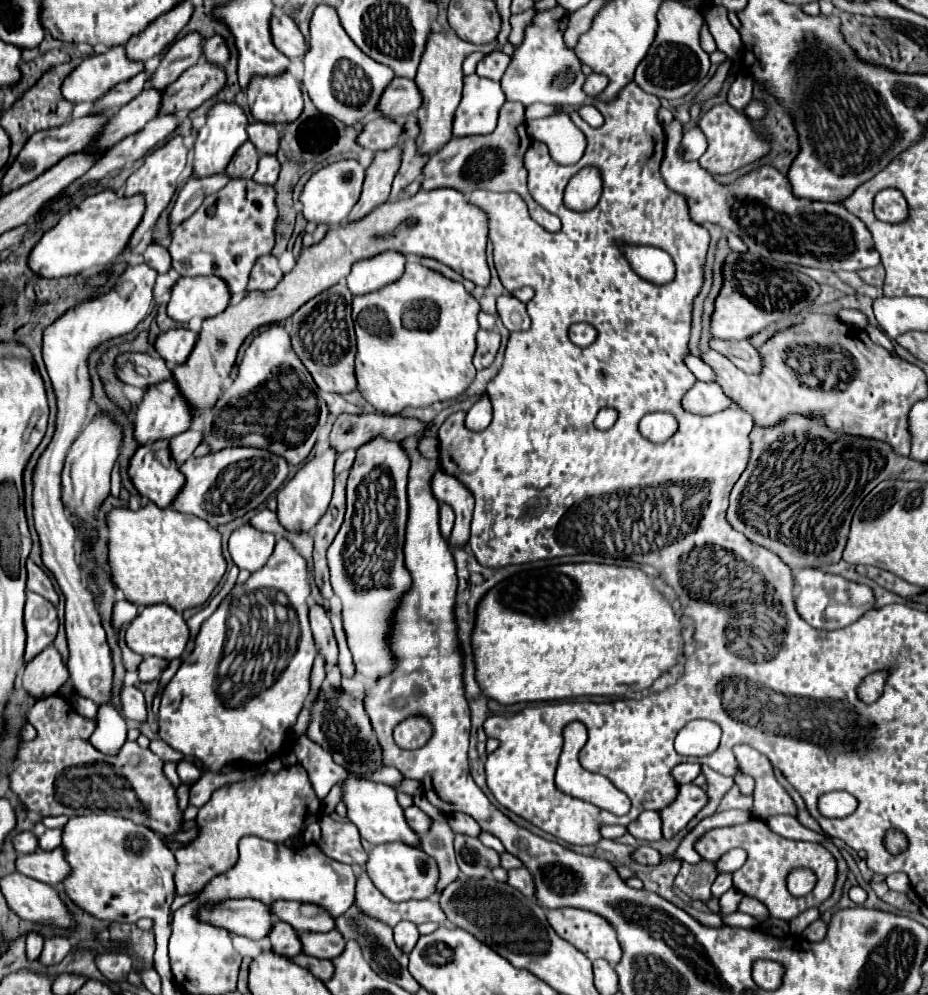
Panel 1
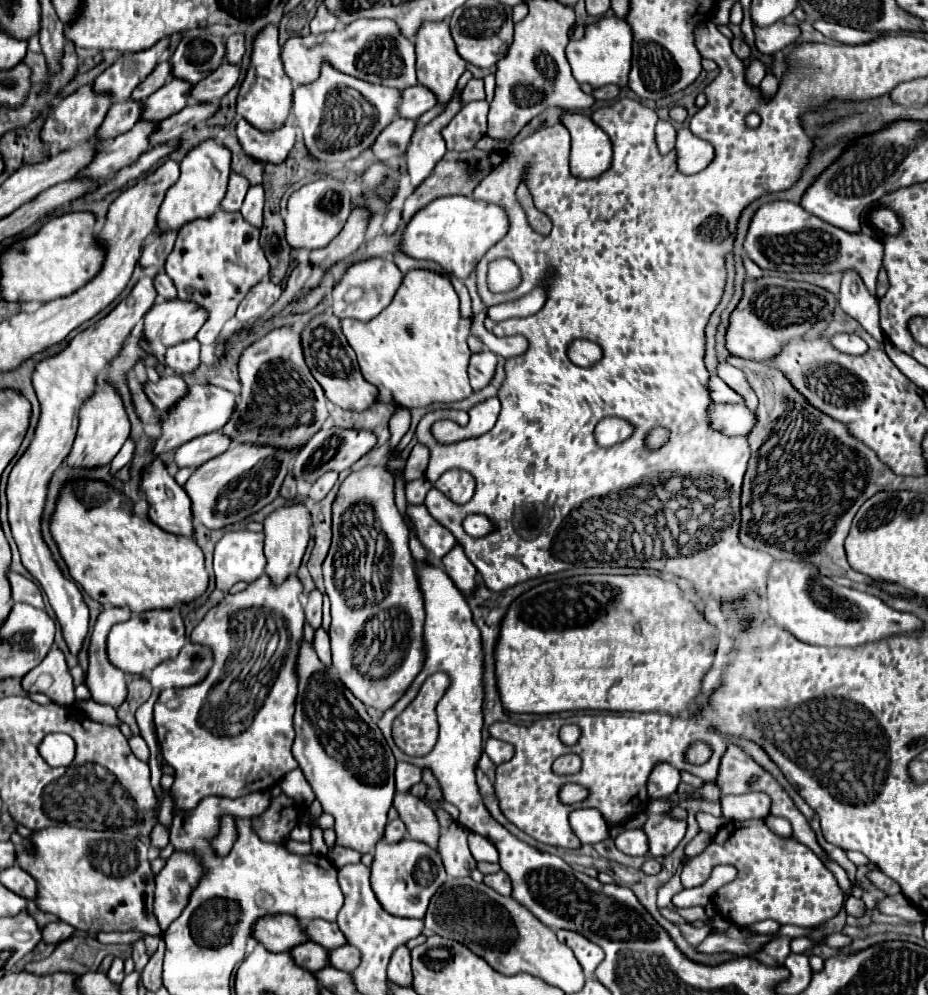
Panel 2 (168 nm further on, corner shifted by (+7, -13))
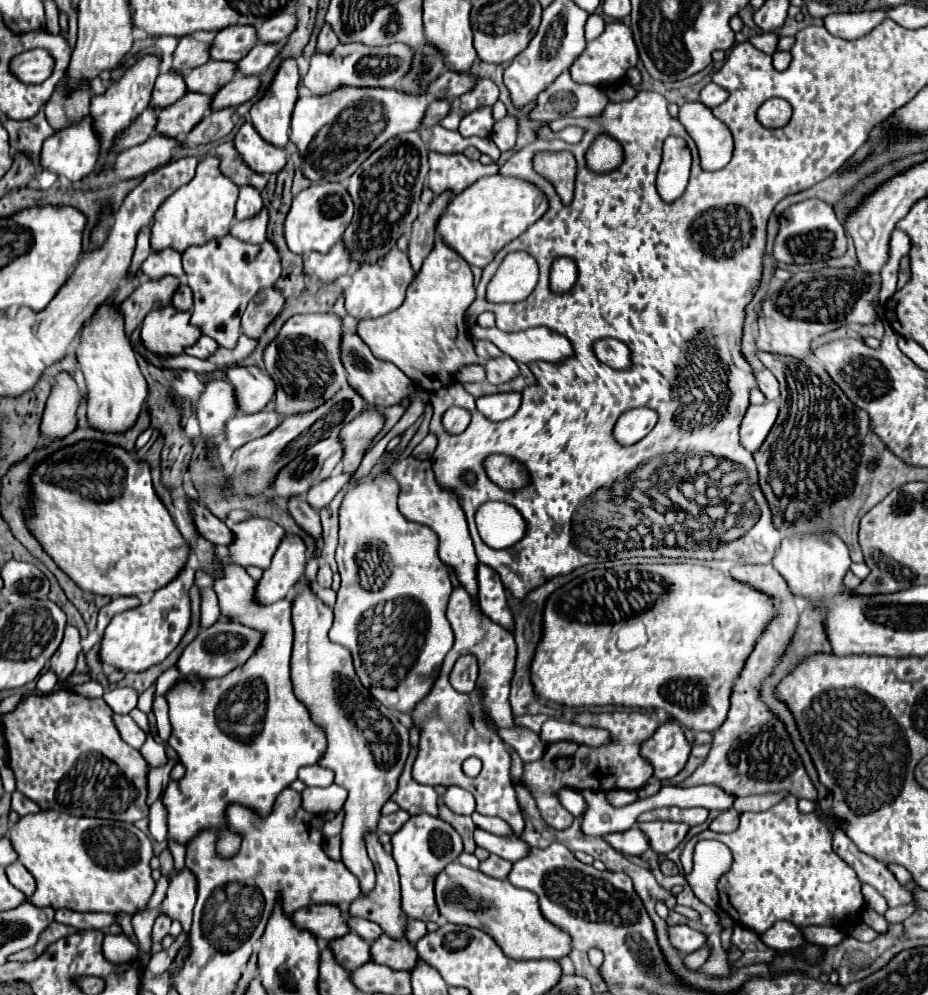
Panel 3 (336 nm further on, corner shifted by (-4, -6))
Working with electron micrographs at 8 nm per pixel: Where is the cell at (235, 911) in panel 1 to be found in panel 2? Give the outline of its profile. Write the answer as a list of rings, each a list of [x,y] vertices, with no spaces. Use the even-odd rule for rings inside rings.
[[[275,914],[263,916],[253,924],[251,938],[263,944],[269,952],[287,952],[289,948],[307,942],[301,924],[293,916]]]

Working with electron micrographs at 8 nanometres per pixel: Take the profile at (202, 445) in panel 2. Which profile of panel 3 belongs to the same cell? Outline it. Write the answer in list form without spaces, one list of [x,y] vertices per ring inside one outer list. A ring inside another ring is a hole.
[[[262,411],[254,415],[238,413],[232,421],[226,425],[226,445],[230,449],[238,449],[244,443],[264,437],[270,431],[280,425],[280,413],[278,411]]]

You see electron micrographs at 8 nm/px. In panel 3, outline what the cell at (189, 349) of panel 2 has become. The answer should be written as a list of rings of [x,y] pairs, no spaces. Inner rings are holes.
[[[202,335],[200,341],[196,341],[196,345],[192,345],[192,349],[188,349],[188,355],[198,357],[198,359],[206,359],[206,357],[214,355],[216,349],[218,349],[216,341],[212,341],[212,337],[208,337],[208,335]]]

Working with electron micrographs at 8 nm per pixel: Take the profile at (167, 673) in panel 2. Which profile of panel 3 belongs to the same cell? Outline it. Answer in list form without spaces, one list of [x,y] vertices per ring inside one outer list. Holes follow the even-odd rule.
[[[218,619],[212,627],[204,629],[198,633],[198,637],[184,649],[182,657],[178,659],[176,667],[180,671],[180,675],[190,675],[196,673],[202,679],[214,679],[214,677],[224,677],[226,673],[230,673],[232,669],[236,669],[238,665],[244,665],[262,645],[262,633],[246,627],[246,625],[238,625],[232,621],[224,621]]]

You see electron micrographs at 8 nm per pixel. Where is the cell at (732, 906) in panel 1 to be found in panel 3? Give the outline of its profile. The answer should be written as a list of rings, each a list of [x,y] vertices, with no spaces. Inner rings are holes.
[[[702,947],[702,949],[698,949],[698,951],[690,953],[690,955],[686,955],[686,957],[682,959],[682,963],[684,963],[684,967],[686,967],[688,971],[696,971],[706,959],[708,959],[708,949]]]

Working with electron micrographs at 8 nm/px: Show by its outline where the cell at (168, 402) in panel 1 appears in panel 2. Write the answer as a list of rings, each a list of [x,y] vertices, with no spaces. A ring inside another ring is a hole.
[[[207,382],[189,386],[187,394],[183,398],[179,398],[175,402],[175,406],[171,406],[167,410],[165,418],[161,418],[161,436],[155,438],[151,452],[155,456],[161,456],[165,452],[177,450],[181,444],[189,442],[201,434],[209,434],[209,432],[219,430],[225,424],[225,420],[229,420],[233,408],[235,408],[235,396],[231,392],[217,388],[217,386],[211,386]]]

